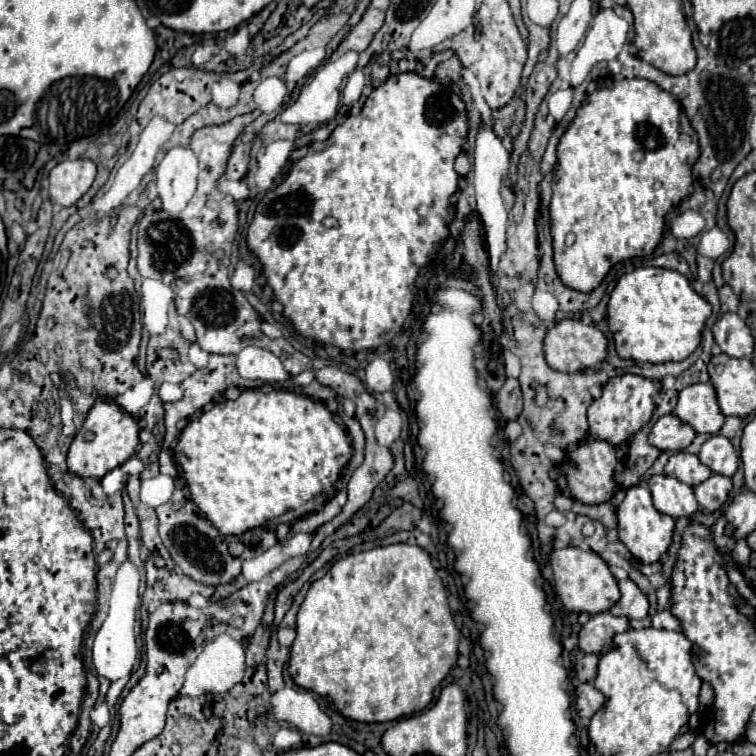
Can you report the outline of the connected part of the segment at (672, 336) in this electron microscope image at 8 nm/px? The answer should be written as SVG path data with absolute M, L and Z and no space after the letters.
M641 267L627 275L623 275L617 287L611 293L609 307L607 307L607 321L609 329L615 339L615 351L621 359L633 361L649 361L649 363L667 363L667 361L683 361L687 359L701 343L701 331L705 321L711 317L711 303L695 293L691 283L685 275L673 269L659 269L659 267Z

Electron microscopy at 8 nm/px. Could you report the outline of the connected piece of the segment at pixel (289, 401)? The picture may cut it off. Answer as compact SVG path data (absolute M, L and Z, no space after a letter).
M253 389L253 391L243 391L241 397L235 399L235 401L219 401L215 403L213 407L205 409L199 417L193 417L189 421L189 425L181 431L181 437L177 441L177 447L175 447L175 461L179 463L179 467L183 469L183 475L185 475L185 481L187 481L187 487L189 487L189 493L191 493L191 499L195 501L195 505L207 515L207 519L223 533L223 535L243 535L247 529L255 529L255 527L263 527L267 521L273 521L281 515L285 515L287 511L293 511L293 509L299 509L305 501L311 501L315 499L317 495L321 493L331 493L333 491L333 485L337 483L339 479L339 473L341 469L349 463L353 455L353 447L351 447L351 441L347 437L347 431L333 419L333 413L321 403L321 401L313 401L309 397L303 397L303 395L297 395L293 391L283 391L283 389L277 389L277 391L271 391L271 393L263 393L259 389Z

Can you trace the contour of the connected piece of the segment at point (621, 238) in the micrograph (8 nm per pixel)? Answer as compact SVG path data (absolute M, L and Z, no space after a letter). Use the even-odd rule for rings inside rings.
M609 79L605 83L599 85L597 91L593 91L589 95L589 103L585 103L577 117L573 119L573 123L569 125L569 129L563 133L561 141L559 141L559 147L557 147L557 179L553 183L553 199L551 199L551 233L553 233L553 249L555 249L555 267L557 267L557 273L561 277L561 281L575 289L575 291L583 291L583 293L589 293L593 289L597 289L601 285L601 281L605 279L605 275L609 273L609 269L625 259L633 259L633 257L647 257L655 251L655 247L661 243L663 239L663 233L665 233L665 217L685 199L693 193L693 165L697 163L697 157L699 157L699 137L695 133L695 129L689 125L679 101L659 89L653 81L647 81L647 79ZM637 149L643 149L645 151L645 157L643 161L635 161L635 151ZM567 233L575 233L577 235L577 241L567 247L565 245L565 237Z

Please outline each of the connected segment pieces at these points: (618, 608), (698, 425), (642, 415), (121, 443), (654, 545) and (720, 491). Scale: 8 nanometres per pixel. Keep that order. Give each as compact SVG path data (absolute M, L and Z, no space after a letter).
M631 579L619 581L619 589L621 589L621 599L619 603L613 605L611 609L613 615L623 615L629 619L649 617L649 601Z
M695 383L679 393L673 411L683 423L689 423L697 433L715 435L725 425L725 415L717 405L717 393L711 383Z
M619 375L609 379L603 385L603 395L593 401L589 407L589 435L599 441L607 441L611 445L621 445L633 437L643 425L649 423L653 411L655 411L655 401L653 397L657 395L657 387L651 379L645 379L641 375Z
M99 397L91 407L91 411L87 413L81 431L75 435L71 443L67 455L69 469L81 477L93 477L93 479L105 477L105 473L109 473L117 465L123 465L129 457L135 455L139 447L139 431L141 427L133 415L125 413L113 399Z
M637 485L625 491L625 499L621 501L617 509L617 519L619 519L619 539L625 543L625 547L631 551L631 555L641 561L643 565L657 563L661 555L667 553L673 541L673 531L675 531L675 521L669 515L659 513L653 507L653 497L645 485Z
M713 475L695 487L695 497L705 513L715 513L725 505L731 489L733 489L731 477Z

